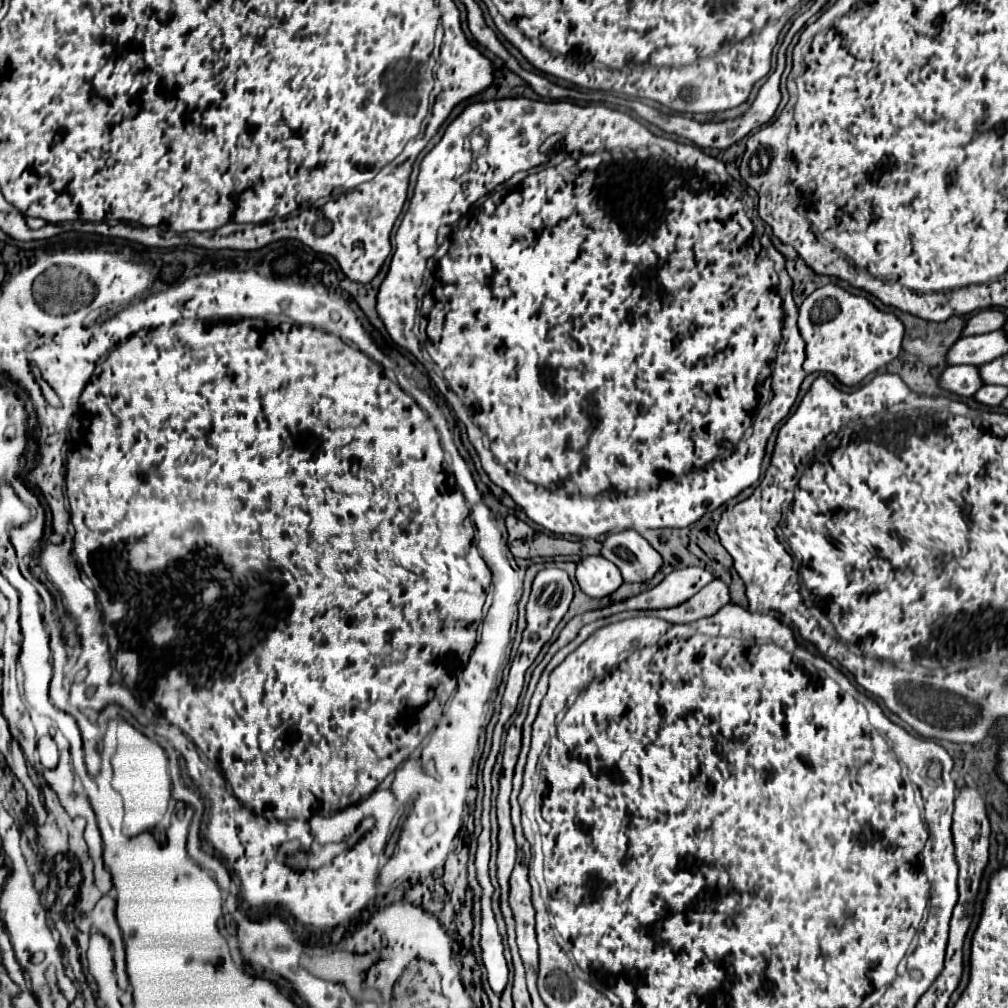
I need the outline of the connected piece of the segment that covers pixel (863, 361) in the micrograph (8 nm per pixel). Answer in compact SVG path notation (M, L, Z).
M826 284L812 292L800 306L798 330L806 342L806 374L832 374L844 386L858 386L868 374L892 362L904 338L904 326L894 314L884 314L866 298Z

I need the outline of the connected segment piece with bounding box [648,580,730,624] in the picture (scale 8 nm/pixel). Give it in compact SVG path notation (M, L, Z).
M714 580L714 582L706 584L704 590L694 594L694 598L690 598L678 606L672 606L672 608L648 610L648 614L662 618L666 622L672 622L672 624L688 624L688 622L716 614L728 602L730 602L728 586L722 580Z

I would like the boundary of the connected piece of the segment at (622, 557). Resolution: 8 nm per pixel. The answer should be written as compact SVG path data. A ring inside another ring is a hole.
M634 530L608 534L600 556L618 566L624 582L650 580L662 566L662 556Z

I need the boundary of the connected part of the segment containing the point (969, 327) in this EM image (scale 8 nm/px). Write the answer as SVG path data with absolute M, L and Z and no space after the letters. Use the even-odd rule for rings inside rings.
M984 310L966 322L966 330L962 330L962 336L976 336L976 334L994 332L994 330L1000 330L1004 326L1004 322L1006 322L1004 314L1000 314L996 310Z

